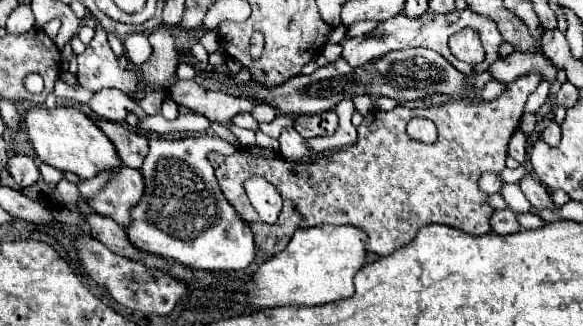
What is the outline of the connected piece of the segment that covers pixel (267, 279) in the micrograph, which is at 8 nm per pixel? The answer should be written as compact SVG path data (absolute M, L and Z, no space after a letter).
M313 226L297 230L289 246L263 262L247 284L251 310L277 306L317 306L353 294L353 276L365 264L367 234L353 226Z

